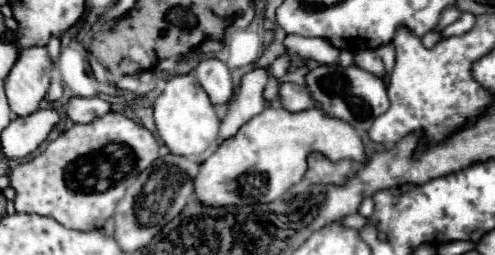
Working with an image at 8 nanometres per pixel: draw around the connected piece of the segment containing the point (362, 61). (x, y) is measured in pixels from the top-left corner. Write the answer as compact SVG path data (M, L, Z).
M359 50L359 52L355 54L355 64L357 64L359 68L363 68L363 70L375 74L375 76L379 76L379 78L385 76L385 66L383 66L381 58L379 58L373 50Z

